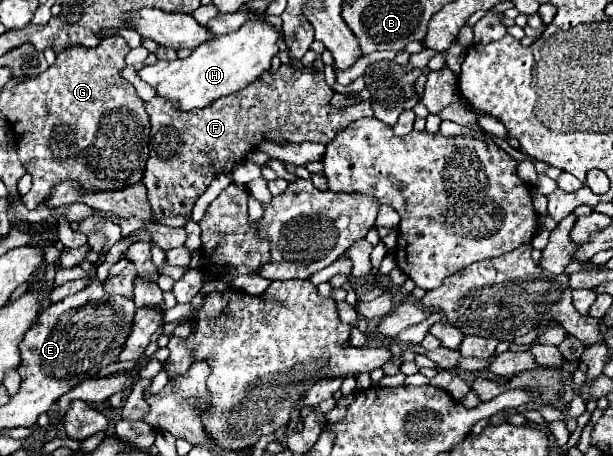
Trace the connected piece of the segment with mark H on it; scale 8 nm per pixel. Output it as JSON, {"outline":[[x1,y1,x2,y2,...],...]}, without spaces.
{"outline":[[248,20,240,30,224,36,216,36,214,42,198,46,184,60,174,60,174,62,158,60,152,66,144,66,136,74,156,90,156,96,166,98,178,110,190,112,196,108,210,106,214,100,242,90,262,72,270,70,272,56,278,52,276,46,278,38,280,32,272,28,268,22]]}

